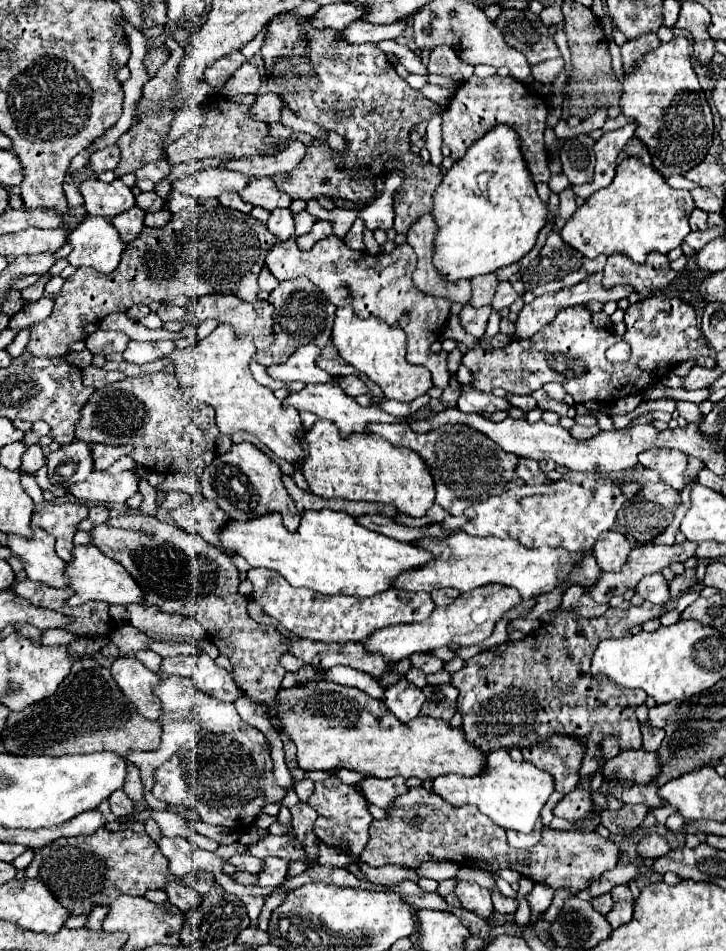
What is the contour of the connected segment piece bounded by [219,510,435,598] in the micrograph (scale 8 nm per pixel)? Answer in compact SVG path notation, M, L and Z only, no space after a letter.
M319 510L305 512L301 526L291 534L279 514L267 514L251 522L231 520L219 534L229 554L243 556L251 566L261 566L279 572L291 586L305 586L321 594L349 594L369 598L391 590L393 580L407 570L417 570L435 560L429 550L415 544L403 544L379 532L363 528L353 516L345 512Z

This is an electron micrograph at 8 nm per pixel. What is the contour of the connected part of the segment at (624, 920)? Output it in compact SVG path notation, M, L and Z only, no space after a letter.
M617 902L611 912L607 914L607 922L613 926L613 928L619 928L623 924L629 924L631 922L631 916L633 916L633 906L629 902Z

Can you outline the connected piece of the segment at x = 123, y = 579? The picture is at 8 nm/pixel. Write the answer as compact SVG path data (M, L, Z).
M77 546L73 550L73 560L69 562L69 568L65 574L71 580L69 588L75 590L75 596L67 600L69 606L81 606L89 600L101 600L107 604L129 606L129 604L135 604L135 602L139 604L145 600L143 590L131 578L131 574L127 574L127 570L123 570L123 566L119 566L119 562L107 558L97 546Z

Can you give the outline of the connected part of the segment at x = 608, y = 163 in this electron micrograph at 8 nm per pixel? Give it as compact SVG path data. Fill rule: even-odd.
M629 122L623 128L617 128L613 132L605 132L593 146L593 151L596 157L596 164L594 168L593 184L587 186L572 186L571 190L577 196L589 198L595 190L605 188L609 182L605 180L613 180L615 176L615 168L617 168L617 156L621 152L621 148L625 146L625 142L629 138L633 138L635 134L635 124Z

